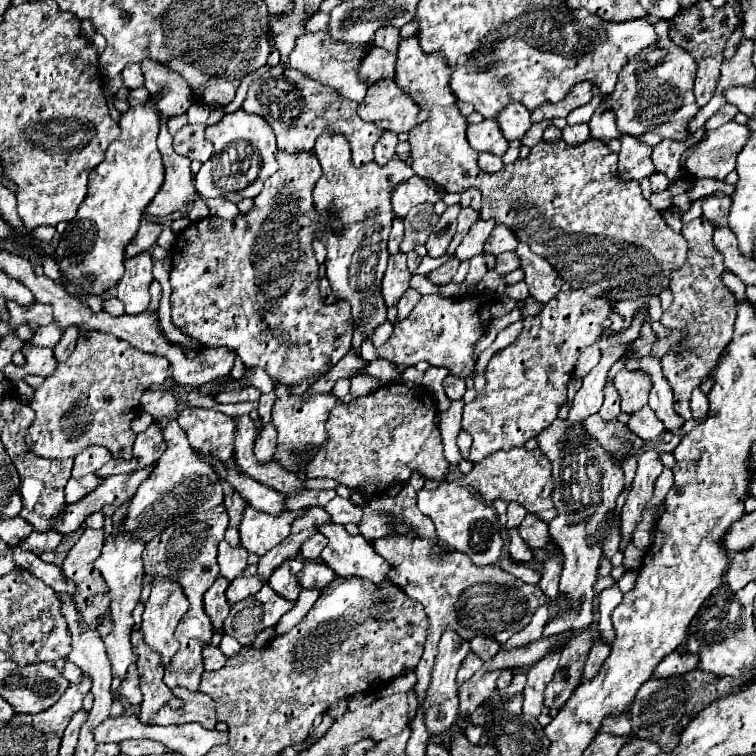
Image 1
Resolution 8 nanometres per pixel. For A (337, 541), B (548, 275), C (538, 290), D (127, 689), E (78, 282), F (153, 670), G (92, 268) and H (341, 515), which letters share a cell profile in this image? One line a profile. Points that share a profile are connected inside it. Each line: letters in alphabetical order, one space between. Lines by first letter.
A
B C
D
E G
F
H

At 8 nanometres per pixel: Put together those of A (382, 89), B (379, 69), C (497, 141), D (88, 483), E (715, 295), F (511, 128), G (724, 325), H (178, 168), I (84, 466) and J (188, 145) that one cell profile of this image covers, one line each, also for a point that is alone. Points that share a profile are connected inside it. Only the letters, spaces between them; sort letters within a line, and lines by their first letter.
A
B
C
D
E G
F
H
I
J

